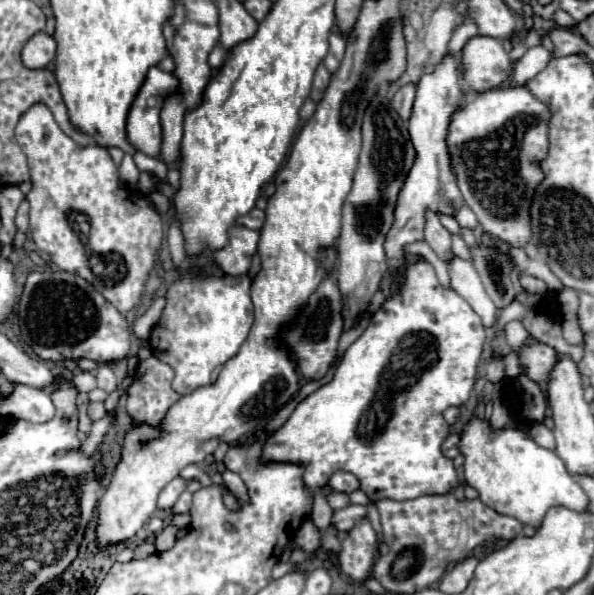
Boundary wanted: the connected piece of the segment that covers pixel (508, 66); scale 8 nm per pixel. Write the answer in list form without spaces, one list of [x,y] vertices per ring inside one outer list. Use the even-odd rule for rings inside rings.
[[[473,37],[463,47],[465,81],[475,93],[501,87],[513,71],[513,61],[499,39]]]

